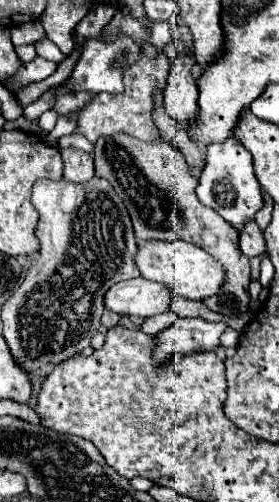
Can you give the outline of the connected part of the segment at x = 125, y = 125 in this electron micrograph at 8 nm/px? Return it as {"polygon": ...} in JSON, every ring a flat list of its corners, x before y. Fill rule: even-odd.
{"polygon":[[152,22,152,30,150,30,150,42,158,48,158,58,156,60,148,60,144,54,140,54,138,62,130,68,126,68,124,72,124,86,126,90,122,94,96,94,92,98,92,102,80,112,78,116,78,134,86,136,92,144,100,138,100,136,108,136,108,134,116,134,116,132,126,132,134,138,140,140,154,140,158,138,158,128,152,120,152,110,154,110,154,98,152,92,154,88,164,88,166,86,166,74,170,70,170,60,164,54,164,46,170,42,170,32,174,34,174,26,170,28,170,22]]}

